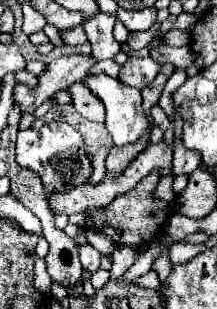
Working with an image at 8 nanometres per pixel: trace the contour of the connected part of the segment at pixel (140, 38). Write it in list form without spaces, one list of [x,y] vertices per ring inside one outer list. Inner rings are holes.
[[[154,24],[154,26],[152,26],[150,30],[146,30],[146,32],[132,32],[132,34],[128,36],[126,44],[128,44],[130,48],[134,48],[134,50],[144,48],[144,46],[148,46],[148,44],[154,40],[156,30],[158,30],[158,24]]]

